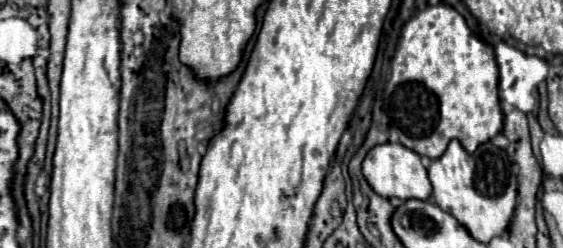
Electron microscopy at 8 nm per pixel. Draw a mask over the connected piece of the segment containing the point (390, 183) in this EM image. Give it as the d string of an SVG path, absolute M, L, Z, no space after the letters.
M378 144L374 146L364 162L362 162L362 174L368 180L368 184L372 186L372 190L384 198L400 198L400 200L410 200L410 198L418 198L418 200L426 200L432 194L432 186L426 174L426 168L420 162L420 156L416 152L412 152L410 148L402 146L402 144Z

